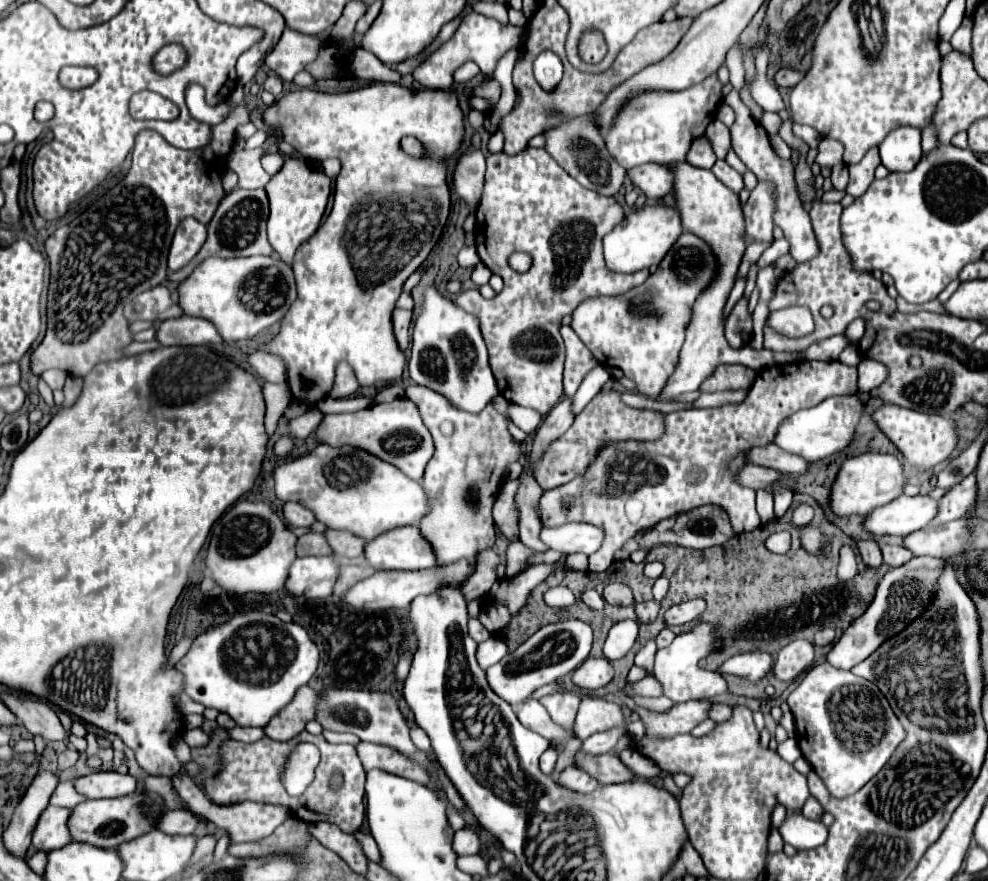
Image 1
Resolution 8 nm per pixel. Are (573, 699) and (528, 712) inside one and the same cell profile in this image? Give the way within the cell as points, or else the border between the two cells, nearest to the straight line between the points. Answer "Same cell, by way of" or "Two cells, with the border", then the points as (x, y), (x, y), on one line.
Two cells, with the border (540, 701), (540, 704), (548, 711), (554, 724), (561, 726), (569, 733)

